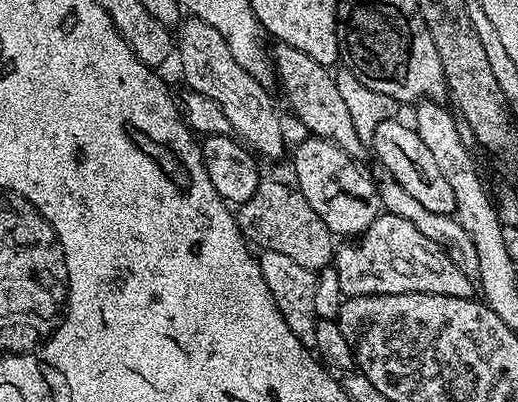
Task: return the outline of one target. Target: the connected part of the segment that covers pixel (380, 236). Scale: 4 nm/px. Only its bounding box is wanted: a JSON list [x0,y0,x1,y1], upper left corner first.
[334,213,477,298]

